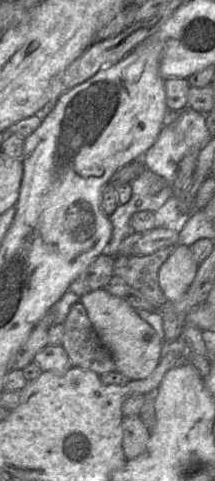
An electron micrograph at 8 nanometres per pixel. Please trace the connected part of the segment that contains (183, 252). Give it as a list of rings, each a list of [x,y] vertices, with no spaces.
[[[175,246],[158,272],[159,287],[168,301],[183,297],[196,275],[198,266],[189,246]]]

